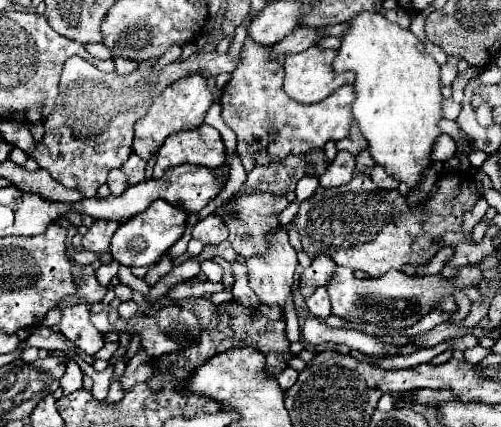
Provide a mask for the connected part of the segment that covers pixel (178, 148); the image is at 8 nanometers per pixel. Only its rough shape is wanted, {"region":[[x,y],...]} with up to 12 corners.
{"region":[[203,123],[167,137],[153,179],[183,163],[215,169],[225,161],[219,131]]}

